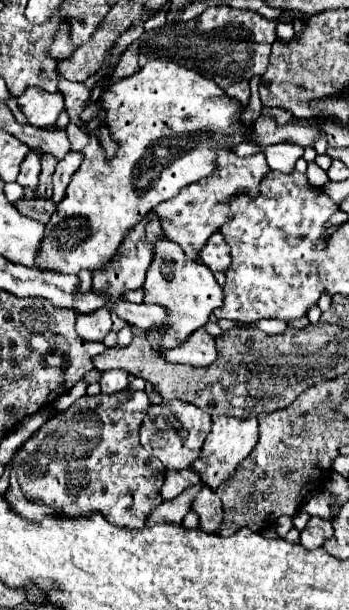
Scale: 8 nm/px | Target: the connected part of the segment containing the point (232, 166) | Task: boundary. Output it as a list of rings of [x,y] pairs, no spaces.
[[[215,149],[217,151],[217,171],[213,175],[187,185],[181,189],[181,193],[153,209],[157,213],[163,237],[181,245],[183,253],[189,259],[197,259],[201,249],[205,247],[205,241],[221,229],[225,221],[229,221],[229,201],[231,197],[237,197],[241,193],[247,193],[249,197],[257,197],[259,193],[259,183],[263,177],[269,173],[269,165],[265,161],[263,153],[255,153],[249,157],[239,157],[229,149]]]

